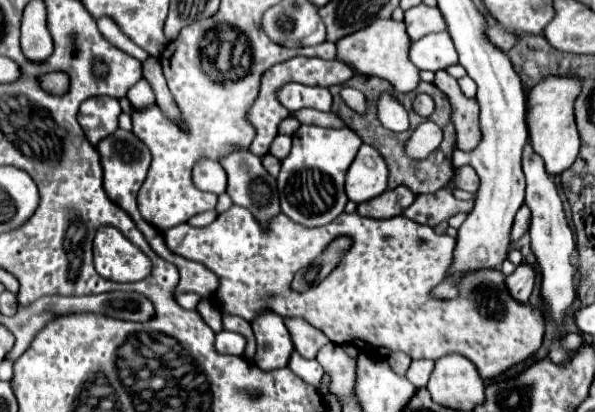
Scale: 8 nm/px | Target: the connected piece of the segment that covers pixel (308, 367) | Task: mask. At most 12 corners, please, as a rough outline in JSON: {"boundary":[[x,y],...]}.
{"boundary":[[297,351],[291,355],[289,369],[305,383],[315,385],[319,393],[323,367],[315,359],[303,359]]}

